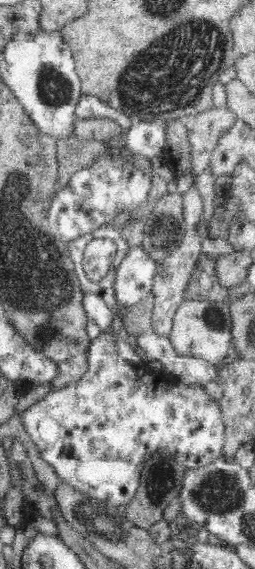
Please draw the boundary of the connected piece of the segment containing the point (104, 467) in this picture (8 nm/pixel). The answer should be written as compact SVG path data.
M113 313L109 329L101 330L89 342L86 352L88 369L77 381L46 394L22 414L25 430L37 446L42 460L54 468L59 480L121 510L134 498L146 460L156 453L166 453L185 470L210 466L221 457L226 431L219 401L208 397L204 384L185 383L165 371L153 371L144 363L134 364L118 353L118 344L125 340L125 319L125 316Z

